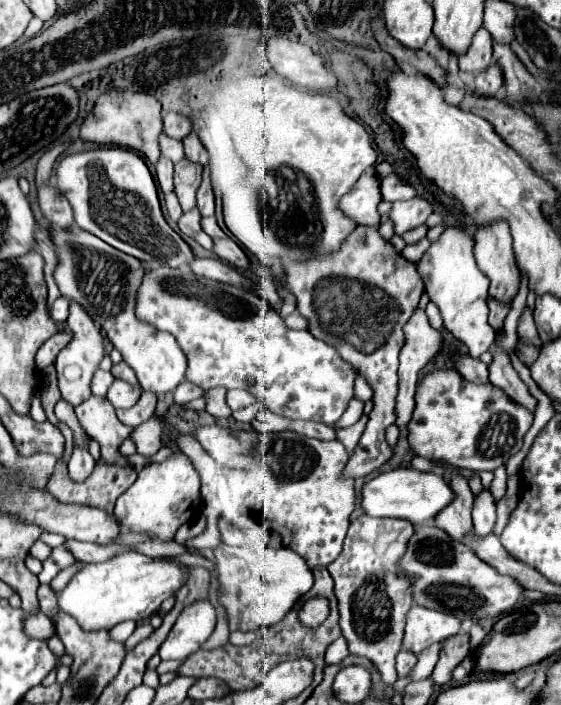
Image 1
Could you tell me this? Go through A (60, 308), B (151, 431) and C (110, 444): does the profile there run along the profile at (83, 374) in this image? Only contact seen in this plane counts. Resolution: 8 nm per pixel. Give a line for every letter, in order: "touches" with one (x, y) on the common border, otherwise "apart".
A: touches (68, 311)
B: apart
C: touches (83, 401)

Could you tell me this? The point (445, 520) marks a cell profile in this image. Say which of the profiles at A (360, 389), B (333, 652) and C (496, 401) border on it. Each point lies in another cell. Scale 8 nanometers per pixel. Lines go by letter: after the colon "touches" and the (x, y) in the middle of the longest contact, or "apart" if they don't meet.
A: apart
B: apart
C: touches (451, 465)

